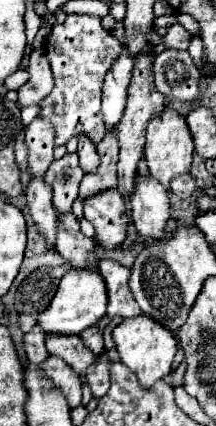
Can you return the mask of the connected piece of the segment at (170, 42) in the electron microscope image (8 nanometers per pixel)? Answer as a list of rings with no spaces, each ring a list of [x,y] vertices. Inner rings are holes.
[[[175,23],[175,25],[171,25],[169,27],[169,31],[167,31],[167,35],[161,39],[161,37],[155,37],[155,41],[153,41],[153,45],[157,47],[157,49],[187,49],[189,47],[189,41],[191,41],[191,33],[189,31],[185,31],[179,23]]]

